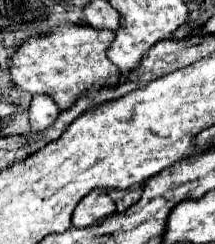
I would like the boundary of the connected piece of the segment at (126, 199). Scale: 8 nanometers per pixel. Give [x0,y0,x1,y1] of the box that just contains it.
[116,185,142,211]

